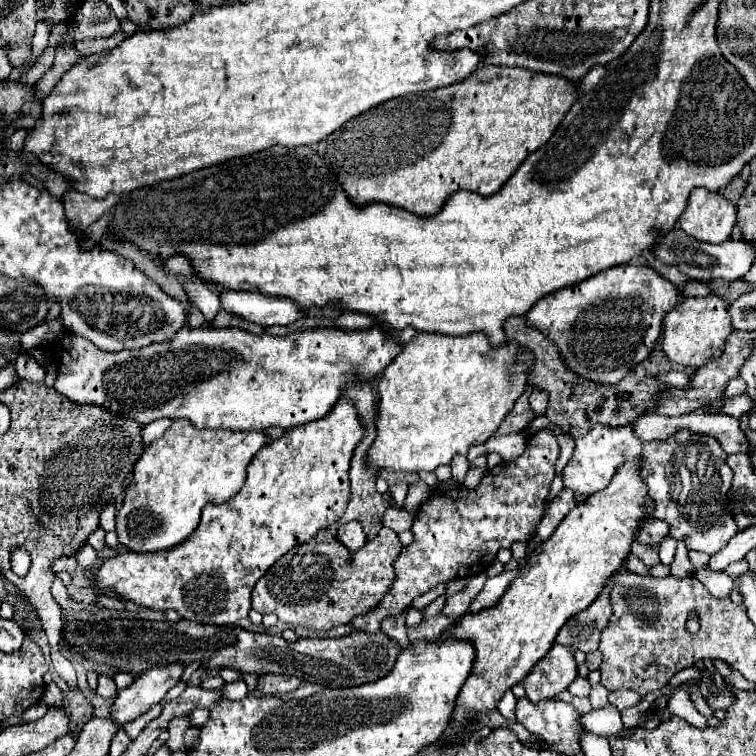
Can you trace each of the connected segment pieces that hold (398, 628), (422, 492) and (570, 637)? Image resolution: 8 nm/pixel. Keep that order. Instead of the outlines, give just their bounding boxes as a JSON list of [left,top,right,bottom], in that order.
[[381,607,411,649],[403,481,431,513],[555,585,613,653]]

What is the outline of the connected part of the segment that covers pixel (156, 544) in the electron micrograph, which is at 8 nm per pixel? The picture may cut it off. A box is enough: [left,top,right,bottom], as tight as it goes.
[117,419,267,553]

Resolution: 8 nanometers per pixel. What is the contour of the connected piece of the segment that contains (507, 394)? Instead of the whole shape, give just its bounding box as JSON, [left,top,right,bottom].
[369,333,535,473]

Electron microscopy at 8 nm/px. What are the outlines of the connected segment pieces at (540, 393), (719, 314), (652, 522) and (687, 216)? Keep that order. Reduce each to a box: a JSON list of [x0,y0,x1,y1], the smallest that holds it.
[[529,387,549,415],[661,297,731,367],[637,519,669,547],[679,187,735,243]]

